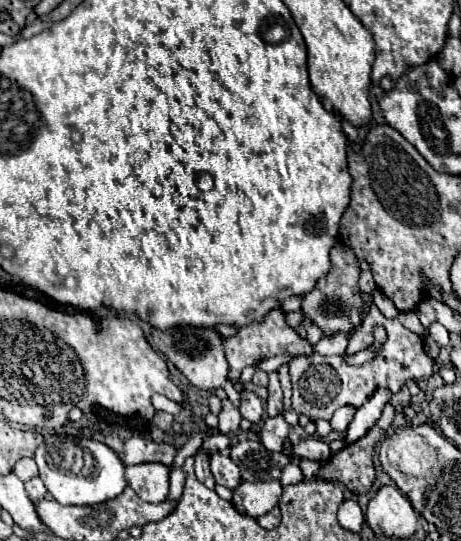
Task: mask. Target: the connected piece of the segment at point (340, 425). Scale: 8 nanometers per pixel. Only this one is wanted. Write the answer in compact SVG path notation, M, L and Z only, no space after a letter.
M342 406L340 410L336 410L334 416L330 418L332 430L334 430L334 432L346 432L346 428L348 428L348 424L350 424L354 412L356 412L354 406Z

